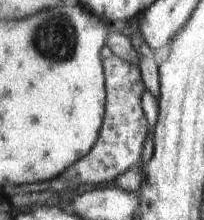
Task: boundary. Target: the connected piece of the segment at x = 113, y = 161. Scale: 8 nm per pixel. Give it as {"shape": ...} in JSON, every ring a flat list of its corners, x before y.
{"shape":[[114,53,102,59,102,66,106,86,106,104,98,140,84,158,74,162,60,175,60,180,66,182,72,189,75,188,74,186,78,187,78,184,86,184,86,186,110,184,120,174,136,166,142,158,144,142,151,128,140,102,142,92,146,90,140,67,118,58]]}

